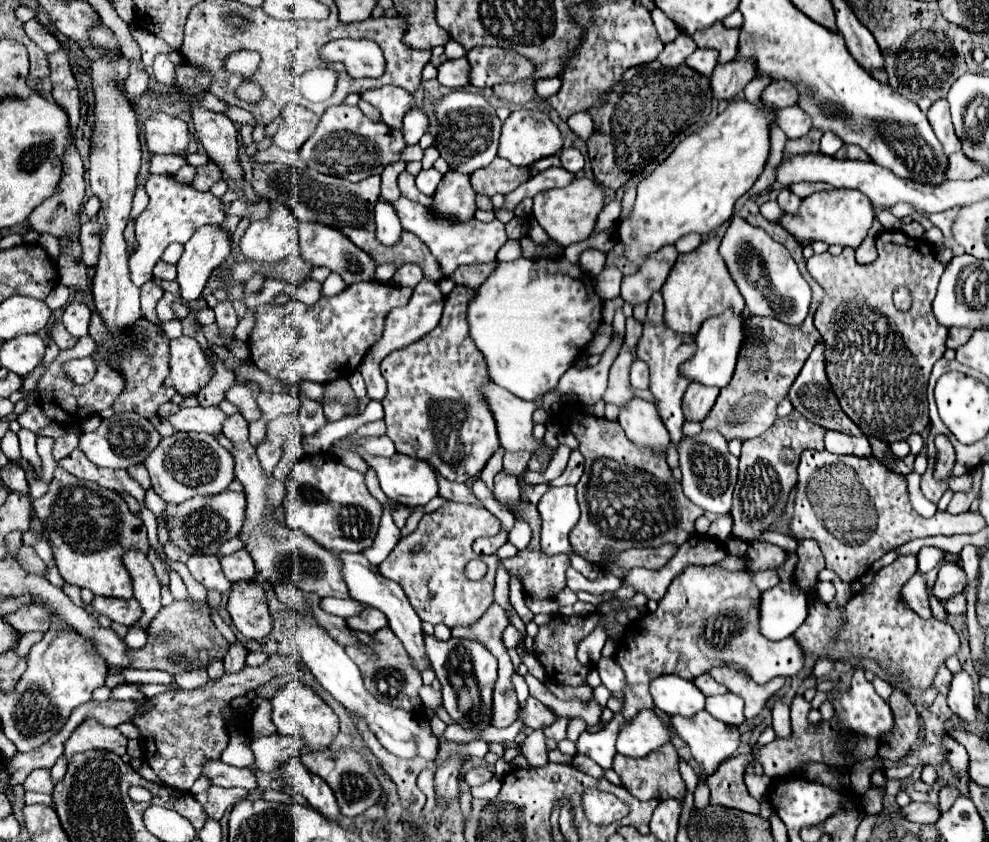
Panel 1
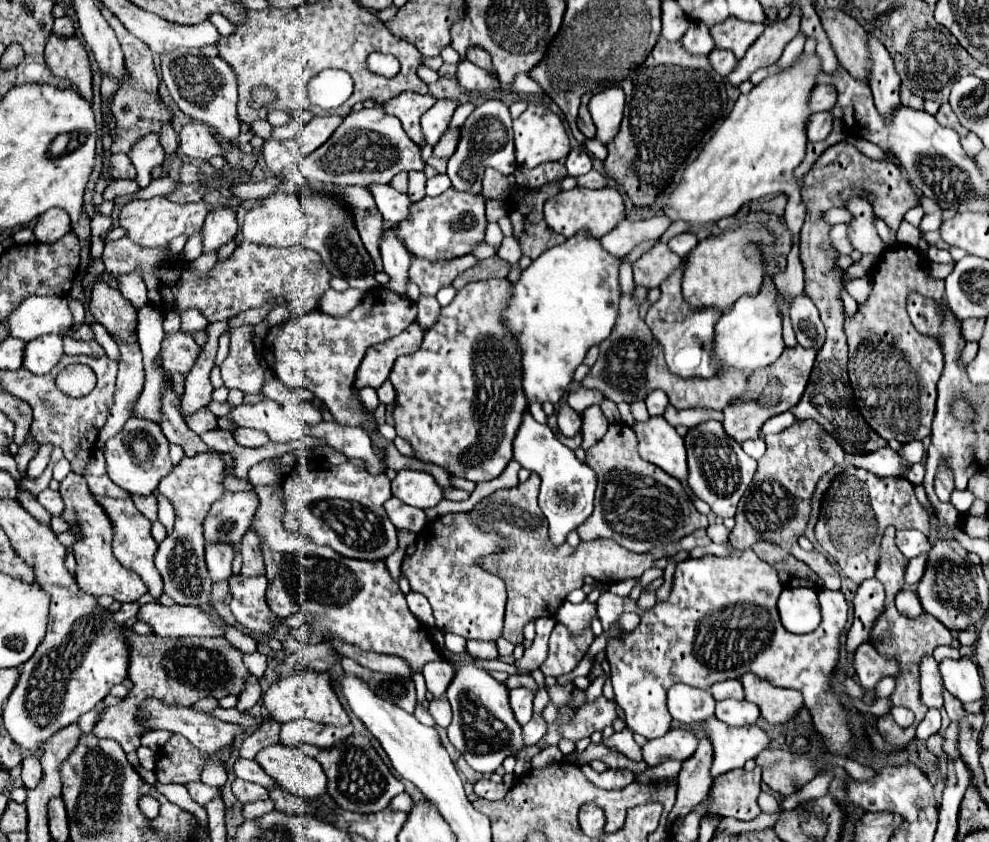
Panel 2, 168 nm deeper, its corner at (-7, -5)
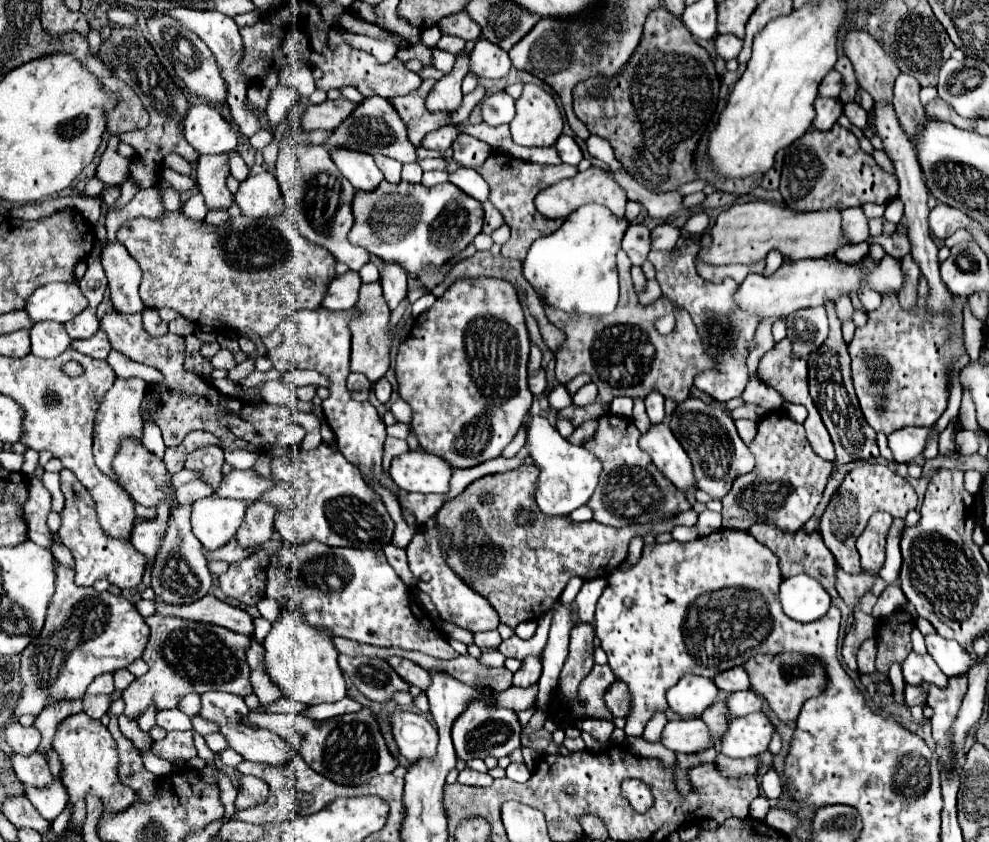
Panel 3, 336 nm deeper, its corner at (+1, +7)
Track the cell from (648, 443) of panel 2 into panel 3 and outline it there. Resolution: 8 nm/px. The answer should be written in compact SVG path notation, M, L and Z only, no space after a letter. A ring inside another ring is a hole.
M666 423L652 425L650 431L642 435L640 447L652 457L658 471L668 481L672 481L676 489L680 489L682 493L698 489L692 473L692 461L690 457L686 457L686 451Z

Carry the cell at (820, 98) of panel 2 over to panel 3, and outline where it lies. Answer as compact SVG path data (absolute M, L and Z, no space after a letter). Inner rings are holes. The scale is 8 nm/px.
M830 71L824 81L820 83L820 97L838 97L838 93L842 91L844 79L838 71Z

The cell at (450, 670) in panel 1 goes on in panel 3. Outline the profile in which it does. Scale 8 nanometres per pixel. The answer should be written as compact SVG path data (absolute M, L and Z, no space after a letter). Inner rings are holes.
M478 697L476 701L472 701L468 705L468 709L456 719L454 727L452 727L452 739L454 739L454 747L456 747L456 755L460 761L470 761L474 757L506 757L510 755L514 749L522 747L520 743L520 723L514 711L510 709L496 709L486 705L486 701L482 697Z

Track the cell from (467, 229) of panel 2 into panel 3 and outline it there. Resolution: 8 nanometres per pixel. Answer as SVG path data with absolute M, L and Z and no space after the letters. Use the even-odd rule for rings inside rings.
M382 181L382 187L374 189L374 193L356 191L356 195L354 195L354 229L350 229L350 243L364 247L368 253L380 257L382 261L398 263L408 275L416 277L426 267L440 269L446 261L450 261L454 255L464 251L474 241L474 237L482 231L482 219L484 219L484 209L482 209L480 201L472 201L472 197L466 197L466 193L462 193L452 183L424 187L424 185L406 183L406 181L400 181L398 185L390 185L388 181ZM390 193L402 195L402 197L410 195L416 201L414 207L408 205L408 209L404 207L404 209L396 211L396 227L390 227L390 223L384 223L384 195L390 195Z

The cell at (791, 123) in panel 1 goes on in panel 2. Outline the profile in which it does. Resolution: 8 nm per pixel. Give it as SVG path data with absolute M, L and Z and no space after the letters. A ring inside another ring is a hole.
M824 111L824 113L812 113L810 115L810 121L806 125L806 137L808 141L816 143L816 141L824 141L826 135L830 133L832 129L832 113Z

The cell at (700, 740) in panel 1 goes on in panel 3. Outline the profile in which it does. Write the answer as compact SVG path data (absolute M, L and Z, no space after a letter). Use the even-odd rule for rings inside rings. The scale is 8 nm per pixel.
M764 713L730 719L730 727L722 739L722 753L728 757L756 757L768 749L774 725Z

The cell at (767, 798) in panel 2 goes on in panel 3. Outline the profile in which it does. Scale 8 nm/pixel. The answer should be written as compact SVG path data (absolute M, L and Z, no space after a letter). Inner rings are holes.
M764 795L754 799L752 805L750 805L750 817L754 817L756 821L764 821L768 811L770 811L770 803L768 803L768 799Z

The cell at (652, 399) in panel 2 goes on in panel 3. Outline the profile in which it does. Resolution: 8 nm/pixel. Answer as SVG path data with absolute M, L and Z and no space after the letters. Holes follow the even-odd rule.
M650 393L644 403L646 403L648 417L650 417L650 421L654 425L656 423L662 423L666 419L666 413L664 413L664 397L660 393Z

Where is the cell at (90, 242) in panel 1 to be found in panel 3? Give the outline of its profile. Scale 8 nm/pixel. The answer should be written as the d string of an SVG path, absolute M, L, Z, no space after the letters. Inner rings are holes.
M182 209L166 211L158 221L150 221L148 217L126 221L126 225L118 229L118 241L142 267L144 281L140 297L146 307L172 307L196 327L236 331L240 337L248 339L250 335L264 339L282 319L298 309L322 307L326 289L336 277L334 255L326 253L320 245L306 241L286 215L260 219L240 215L216 227L206 221L188 219Z

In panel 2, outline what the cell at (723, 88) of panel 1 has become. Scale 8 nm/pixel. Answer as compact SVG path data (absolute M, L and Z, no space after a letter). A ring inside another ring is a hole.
M796 3L788 19L768 25L764 33L756 39L756 43L748 49L748 53L738 61L736 69L728 75L730 85L740 87L740 83L748 81L754 71L774 65L780 59L788 41L800 33L800 19L802 19L802 5Z

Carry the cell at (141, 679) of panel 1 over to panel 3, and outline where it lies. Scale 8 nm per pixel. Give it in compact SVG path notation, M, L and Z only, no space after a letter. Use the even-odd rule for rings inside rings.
M280 697L276 703L268 705L268 707L258 707L256 711L260 713L304 713L310 705L302 705L300 701L290 701L288 697Z

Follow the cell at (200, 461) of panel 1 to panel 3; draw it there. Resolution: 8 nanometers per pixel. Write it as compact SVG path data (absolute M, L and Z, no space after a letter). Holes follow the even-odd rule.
M178 505L172 517L168 519L168 529L164 535L164 543L156 555L154 569L152 569L152 589L156 599L168 605L188 605L198 601L200 597L208 595L212 587L212 577L206 565L202 543L194 537L190 525L190 509L192 505Z

